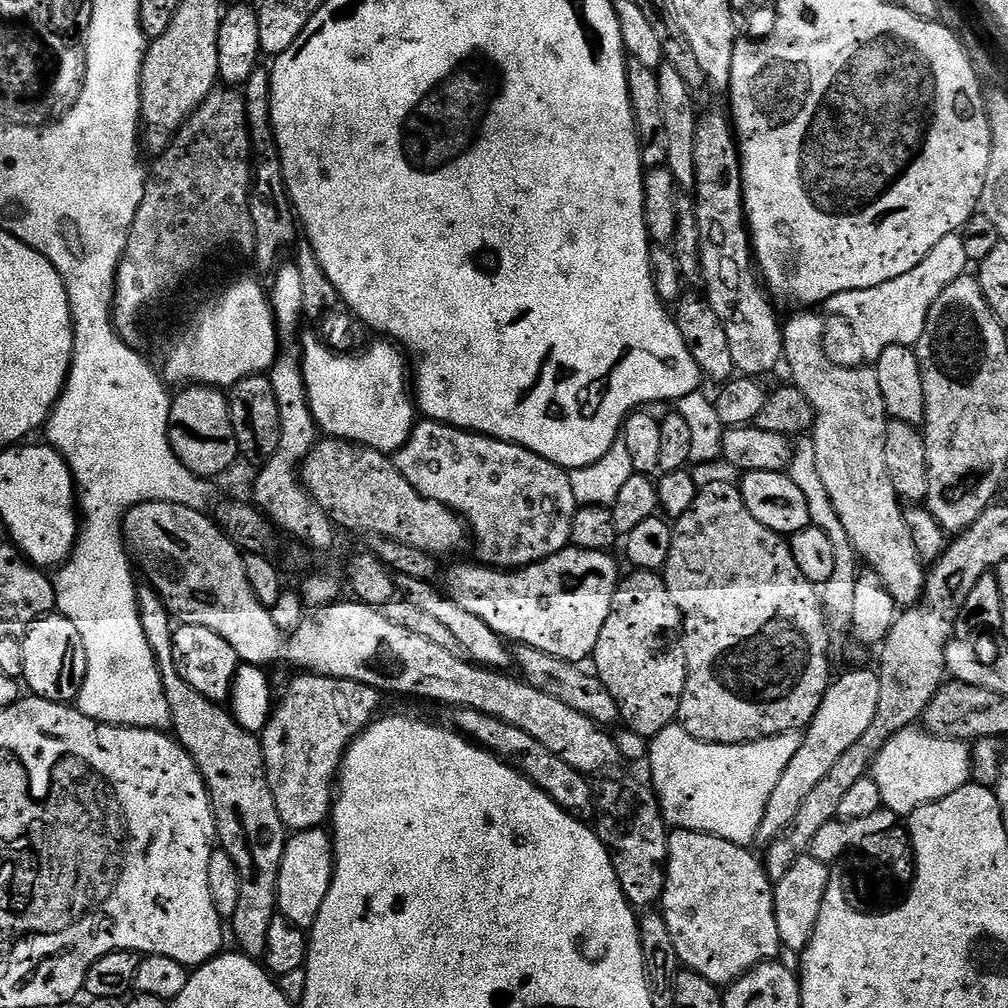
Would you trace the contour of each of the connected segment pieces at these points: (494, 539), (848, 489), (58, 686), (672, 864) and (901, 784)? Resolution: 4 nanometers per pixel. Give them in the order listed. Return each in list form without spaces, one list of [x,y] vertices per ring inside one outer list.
[[[424,418],[412,429],[412,437],[394,453],[394,459],[402,478],[406,478],[422,498],[442,502],[461,516],[471,535],[472,532],[476,535],[476,552],[480,555],[481,565],[515,570],[536,564],[569,547],[570,526],[574,526],[578,507],[574,490],[570,490],[568,472],[538,453],[484,436],[481,432],[468,432]]]
[[[800,310],[797,316],[783,321],[784,360],[792,367],[791,383],[811,402],[816,409],[814,441],[817,450],[817,466],[826,485],[830,500],[841,518],[849,540],[856,548],[856,555],[865,565],[876,572],[884,583],[885,589],[900,606],[915,606],[924,595],[926,583],[926,564],[914,544],[914,538],[908,529],[908,518],[902,501],[894,490],[894,482],[886,466],[886,430],[890,423],[888,407],[878,390],[878,374],[875,367],[856,366],[847,368],[844,364],[835,364],[828,357],[824,344],[824,320],[816,310]]]
[[[59,614],[42,616],[28,627],[22,637],[22,643],[22,680],[27,691],[55,704],[71,705],[79,701],[82,682],[86,678],[86,646],[82,646],[82,634],[78,634],[78,626],[74,626],[74,622]]]
[[[676,828],[668,834],[668,873],[659,911],[674,938],[674,950],[689,972],[702,974],[710,983],[727,986],[746,975],[751,968],[775,961],[782,947],[778,938],[778,918],[774,914],[774,882],[764,869],[761,857],[745,845],[726,842],[709,832]]]
[[[913,726],[902,730],[897,736],[890,737],[878,754],[876,763],[872,765],[870,775],[878,782],[878,790],[882,790],[884,807],[896,813],[897,817],[907,818],[916,808],[946,798],[963,784],[969,783],[972,780],[972,753],[963,740],[947,740]]]

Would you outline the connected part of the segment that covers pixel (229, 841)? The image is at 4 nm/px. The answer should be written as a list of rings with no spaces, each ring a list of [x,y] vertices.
[[[144,582],[136,589],[136,601],[140,607],[140,621],[146,630],[146,640],[156,659],[156,665],[162,678],[162,690],[166,694],[166,702],[170,702],[171,731],[176,740],[194,758],[198,770],[208,787],[208,795],[212,798],[212,809],[216,819],[216,834],[219,847],[230,858],[234,858],[234,866],[238,866],[240,875],[240,893],[238,906],[230,918],[230,936],[236,939],[235,947],[246,956],[263,957],[266,950],[266,937],[270,930],[270,922],[278,914],[276,906],[276,887],[278,886],[278,870],[282,866],[282,854],[286,843],[286,829],[282,818],[278,818],[278,806],[274,802],[274,794],[270,790],[270,782],[266,774],[266,758],[260,745],[260,736],[255,732],[247,732],[237,722],[235,716],[224,704],[210,702],[174,666],[174,617],[169,612],[166,602],[151,584]]]

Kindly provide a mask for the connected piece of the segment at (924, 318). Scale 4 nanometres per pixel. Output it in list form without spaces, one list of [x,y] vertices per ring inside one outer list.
[[[963,235],[947,236],[914,266],[914,270],[901,274],[899,278],[890,278],[882,286],[870,286],[870,290],[850,290],[834,294],[826,302],[829,308],[846,327],[852,331],[852,340],[856,343],[857,361],[875,362],[890,346],[914,346],[926,330],[930,306],[938,302],[938,294],[950,286],[957,278],[969,271],[970,261],[966,258],[966,246]]]

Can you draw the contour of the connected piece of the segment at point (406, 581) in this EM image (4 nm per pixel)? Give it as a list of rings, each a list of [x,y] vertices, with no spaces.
[[[397,575],[395,581],[397,593],[406,602],[410,602],[410,606],[415,606],[417,610],[426,610],[426,614],[438,618],[438,622],[442,622],[442,626],[446,626],[446,630],[450,630],[450,634],[454,634],[454,638],[458,638],[460,652],[473,664],[493,670],[508,670],[513,667],[514,652],[509,641],[494,630],[490,630],[490,626],[486,626],[486,622],[482,622],[482,618],[470,614],[470,610],[462,610],[462,606],[458,606],[458,602],[454,602],[448,596],[447,591],[440,589],[439,592],[433,581],[422,578]]]

